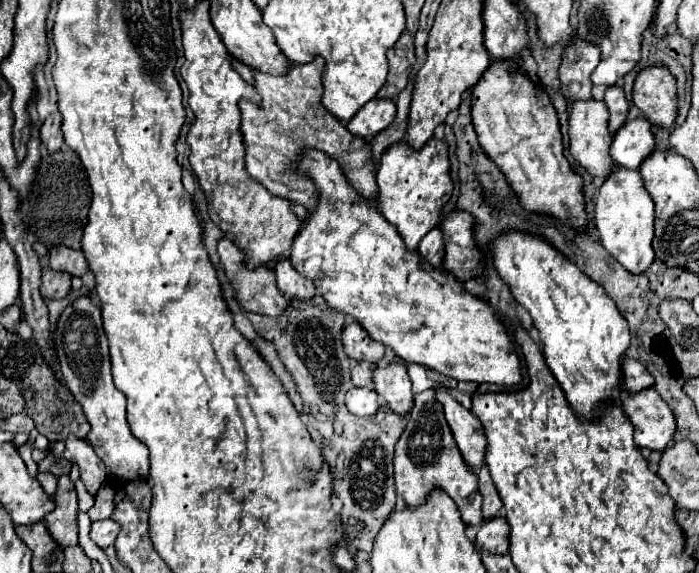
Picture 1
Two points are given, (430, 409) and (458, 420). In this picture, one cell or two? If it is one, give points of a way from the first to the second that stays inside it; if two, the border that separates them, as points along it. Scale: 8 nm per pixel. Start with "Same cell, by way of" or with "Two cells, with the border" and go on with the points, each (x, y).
Two cells, with the border (436, 386), (435, 398), (442, 404), (445, 418), (455, 437), (455, 442), (463, 455), (463, 460), (465, 460), (467, 466), (474, 473), (477, 473)

